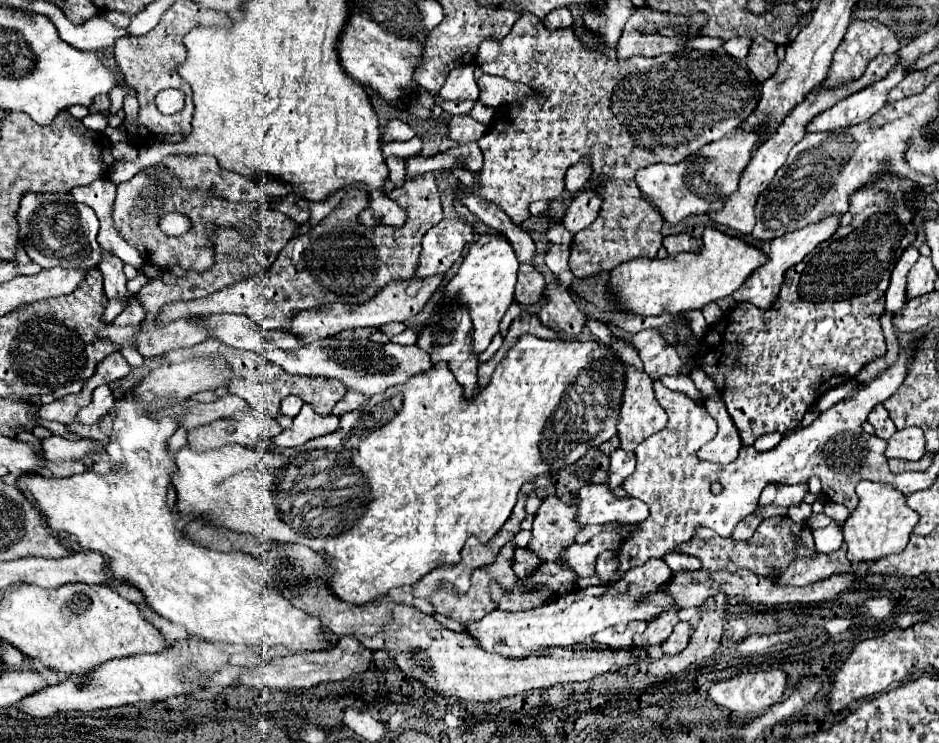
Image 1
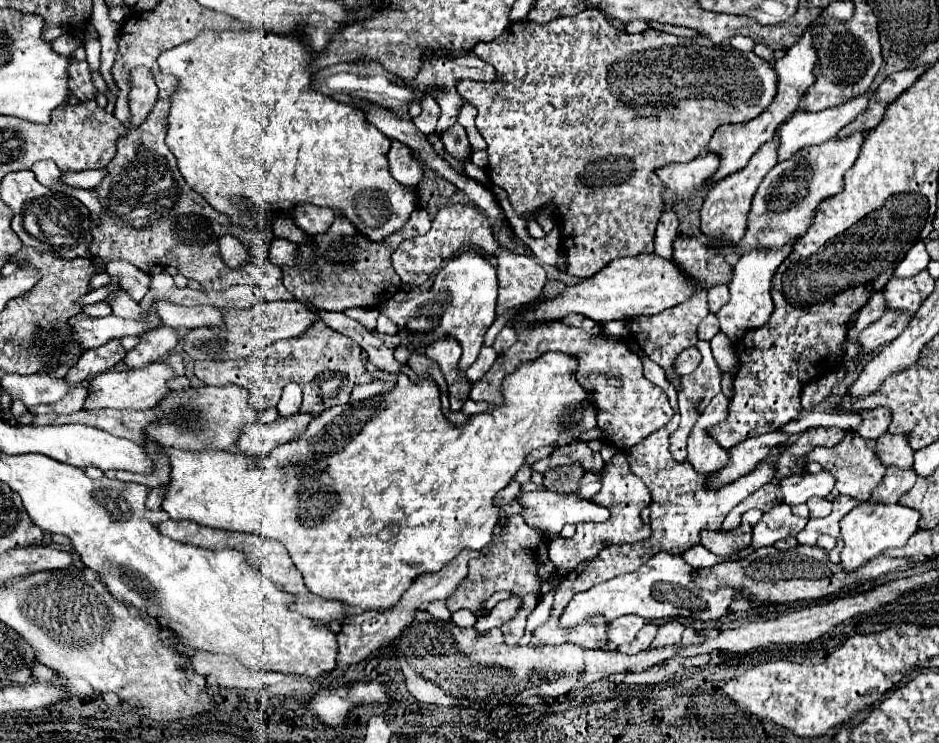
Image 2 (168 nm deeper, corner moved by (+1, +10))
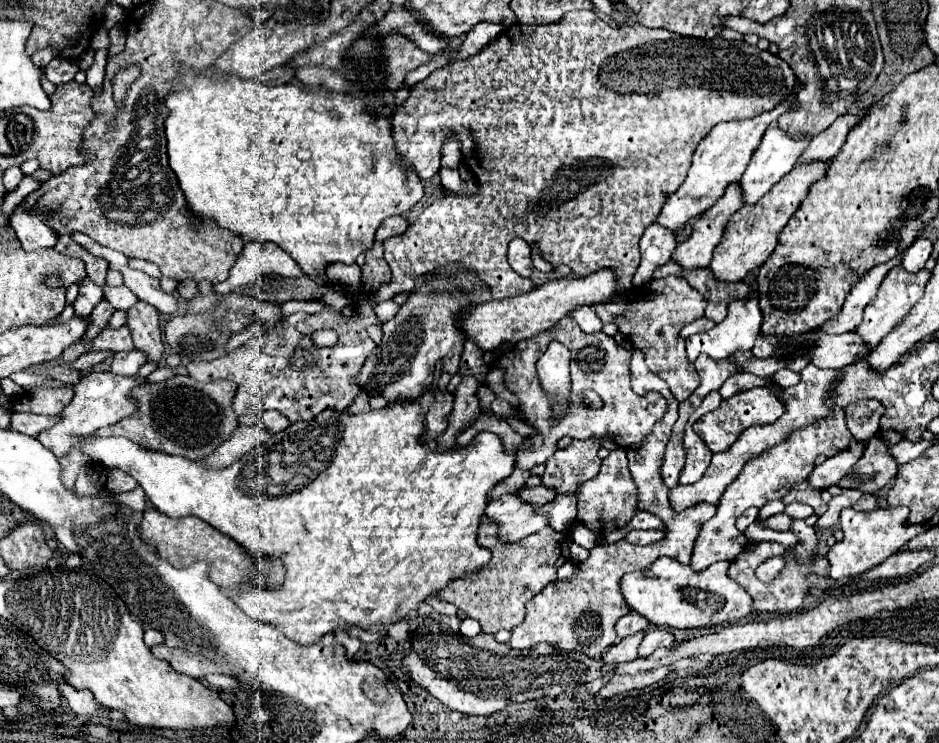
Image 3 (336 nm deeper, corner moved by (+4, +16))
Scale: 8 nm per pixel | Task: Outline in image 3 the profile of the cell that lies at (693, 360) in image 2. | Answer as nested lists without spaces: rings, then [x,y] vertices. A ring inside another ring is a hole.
[[[752,292],[752,300],[734,300],[728,306],[728,316],[720,324],[700,334],[694,334],[686,340],[688,360],[694,362],[698,354],[708,354],[714,360],[726,360],[738,350],[750,350],[756,342],[756,336],[760,334],[760,326],[762,326],[762,312],[758,308],[758,294]]]

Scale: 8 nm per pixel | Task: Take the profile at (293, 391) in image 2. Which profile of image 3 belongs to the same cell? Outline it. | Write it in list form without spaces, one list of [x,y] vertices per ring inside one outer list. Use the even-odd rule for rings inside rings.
[[[276,410],[264,412],[264,414],[260,416],[260,424],[262,424],[264,430],[270,430],[272,434],[278,434],[278,432],[282,432],[282,430],[286,430],[286,428],[290,426],[288,418],[286,418],[284,414],[278,414]]]

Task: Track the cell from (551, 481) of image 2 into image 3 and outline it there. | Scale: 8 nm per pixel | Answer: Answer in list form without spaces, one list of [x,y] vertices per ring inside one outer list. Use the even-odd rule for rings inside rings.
[[[534,486],[534,488],[522,488],[518,492],[518,498],[528,502],[530,506],[544,506],[554,500],[554,494],[544,486]]]

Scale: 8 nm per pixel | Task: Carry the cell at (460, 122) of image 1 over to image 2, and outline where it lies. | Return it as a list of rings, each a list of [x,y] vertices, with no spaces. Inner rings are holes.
[[[453,124],[445,136],[441,136],[441,142],[445,144],[447,152],[451,152],[457,160],[463,160],[469,156],[469,140],[467,140],[467,132],[461,124]]]

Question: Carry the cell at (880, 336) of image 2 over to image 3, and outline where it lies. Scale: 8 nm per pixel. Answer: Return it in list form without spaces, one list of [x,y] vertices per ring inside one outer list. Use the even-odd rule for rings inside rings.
[[[854,332],[838,334],[838,336],[822,336],[814,342],[812,348],[812,364],[818,368],[828,370],[840,370],[852,360],[866,356],[864,344],[860,344],[860,338]]]

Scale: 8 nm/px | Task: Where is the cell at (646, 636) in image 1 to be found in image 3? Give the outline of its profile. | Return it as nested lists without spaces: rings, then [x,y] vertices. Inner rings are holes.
[[[638,632],[630,638],[624,638],[620,644],[612,646],[604,656],[602,656],[602,662],[604,664],[622,664],[622,662],[630,662],[636,658],[636,650],[638,650],[638,644],[642,642],[644,638],[644,632]]]

